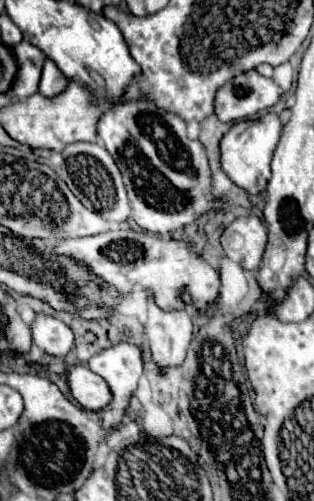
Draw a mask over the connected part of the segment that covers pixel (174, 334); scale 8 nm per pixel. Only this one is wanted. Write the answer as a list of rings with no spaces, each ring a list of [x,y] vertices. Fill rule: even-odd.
[[[149,297],[149,317],[145,323],[149,347],[157,365],[181,365],[191,341],[191,309],[165,311]]]

